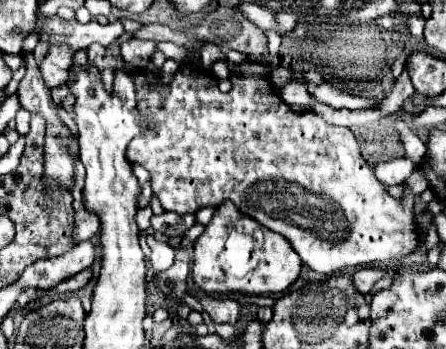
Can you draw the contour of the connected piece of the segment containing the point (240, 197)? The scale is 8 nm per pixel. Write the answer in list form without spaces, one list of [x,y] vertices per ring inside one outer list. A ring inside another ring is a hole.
[[[194,63],[182,65],[170,85],[164,85],[160,79],[150,85],[148,77],[136,71],[136,101],[144,119],[144,131],[128,145],[126,159],[148,169],[152,191],[162,207],[184,215],[196,213],[206,205],[218,207],[224,201],[232,201],[248,217],[284,235],[302,263],[324,275],[410,255],[420,243],[412,189],[404,183],[404,195],[400,199],[392,197],[362,159],[350,129],[330,125],[314,113],[296,115],[290,111],[274,87],[254,75],[262,71],[262,65],[242,65],[242,71],[242,79],[232,77],[234,87],[230,93],[222,93],[218,81]],[[152,123],[158,131],[150,129]]]

